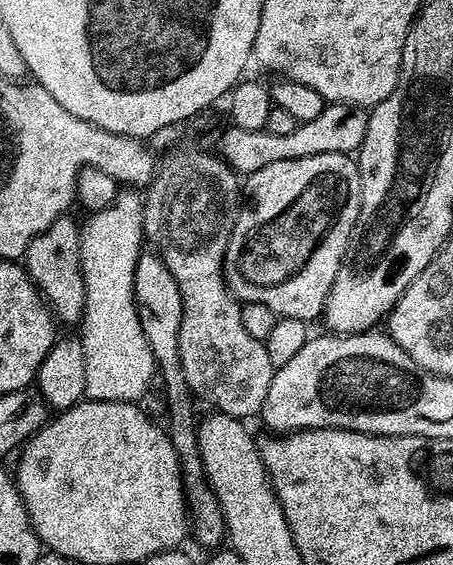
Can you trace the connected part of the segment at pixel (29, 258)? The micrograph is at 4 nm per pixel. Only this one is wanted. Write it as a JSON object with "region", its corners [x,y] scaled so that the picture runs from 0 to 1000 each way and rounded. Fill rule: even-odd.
{"region":[[[139,379],[99,412],[64,427],[64,441],[51,451],[49,464],[60,487],[77,501],[88,522],[104,533],[113,556],[132,573],[172,573],[183,563],[188,540],[188,497],[181,487],[179,441],[174,439],[177,396],[155,388],[155,379]]]}

